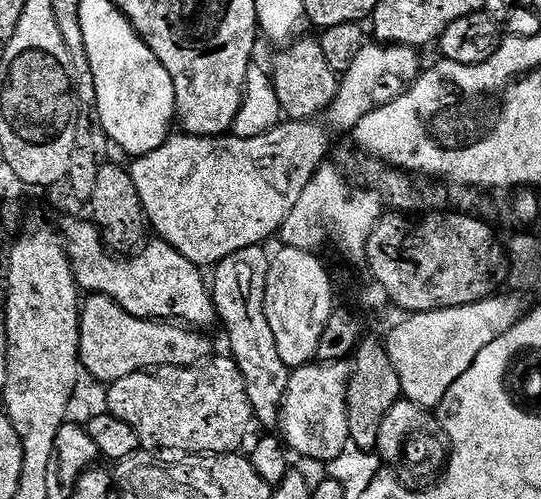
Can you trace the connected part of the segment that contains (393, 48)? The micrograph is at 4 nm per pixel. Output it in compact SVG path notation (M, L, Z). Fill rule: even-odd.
M382 43L364 44L353 59L353 67L341 74L339 90L329 110L329 118L339 129L354 131L357 123L374 109L380 109L392 94L398 95L418 79L421 66L414 48L409 45L384 45Z

